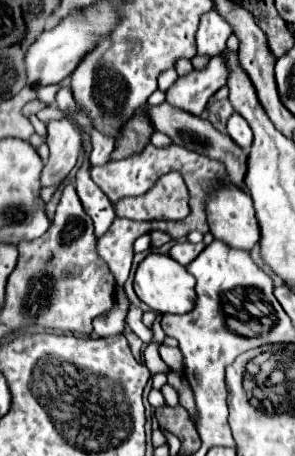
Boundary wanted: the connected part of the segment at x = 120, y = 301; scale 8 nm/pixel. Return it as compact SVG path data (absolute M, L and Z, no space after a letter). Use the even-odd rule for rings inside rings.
M117 286L115 290L115 308L111 310L111 314L105 314L101 318L93 320L93 330L97 336L107 338L107 336L117 336L125 330L125 312L127 312L127 298L121 286Z

